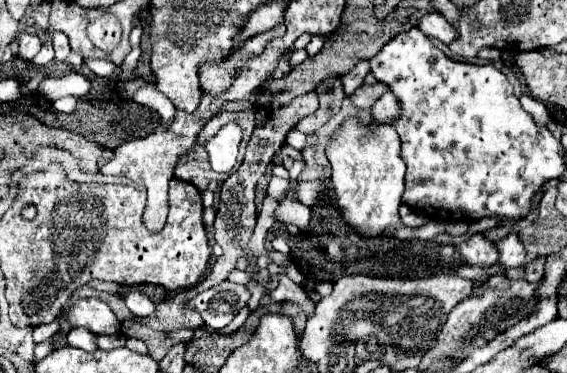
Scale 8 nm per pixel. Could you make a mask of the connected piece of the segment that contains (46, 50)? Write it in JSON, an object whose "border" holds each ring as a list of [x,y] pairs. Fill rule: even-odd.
{"border":[[[47,38],[44,44],[42,45],[39,53],[36,57],[32,60],[32,62],[37,67],[44,67],[54,58],[54,50],[52,40]]]}

